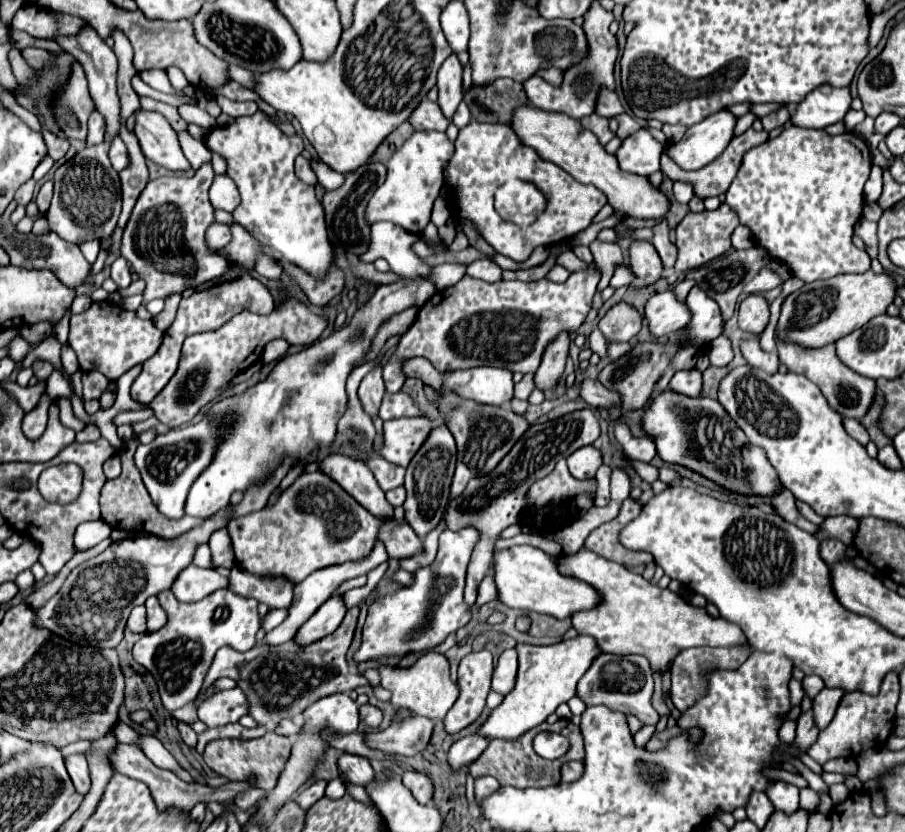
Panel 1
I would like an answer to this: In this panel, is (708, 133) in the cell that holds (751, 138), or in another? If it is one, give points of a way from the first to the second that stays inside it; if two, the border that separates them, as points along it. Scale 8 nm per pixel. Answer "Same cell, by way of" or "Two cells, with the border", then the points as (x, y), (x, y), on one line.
Two cells, with the border (685, 174), (687, 172), (699, 171), (712, 161), (715, 161), (724, 152), (728, 143), (731, 143), (733, 136)

